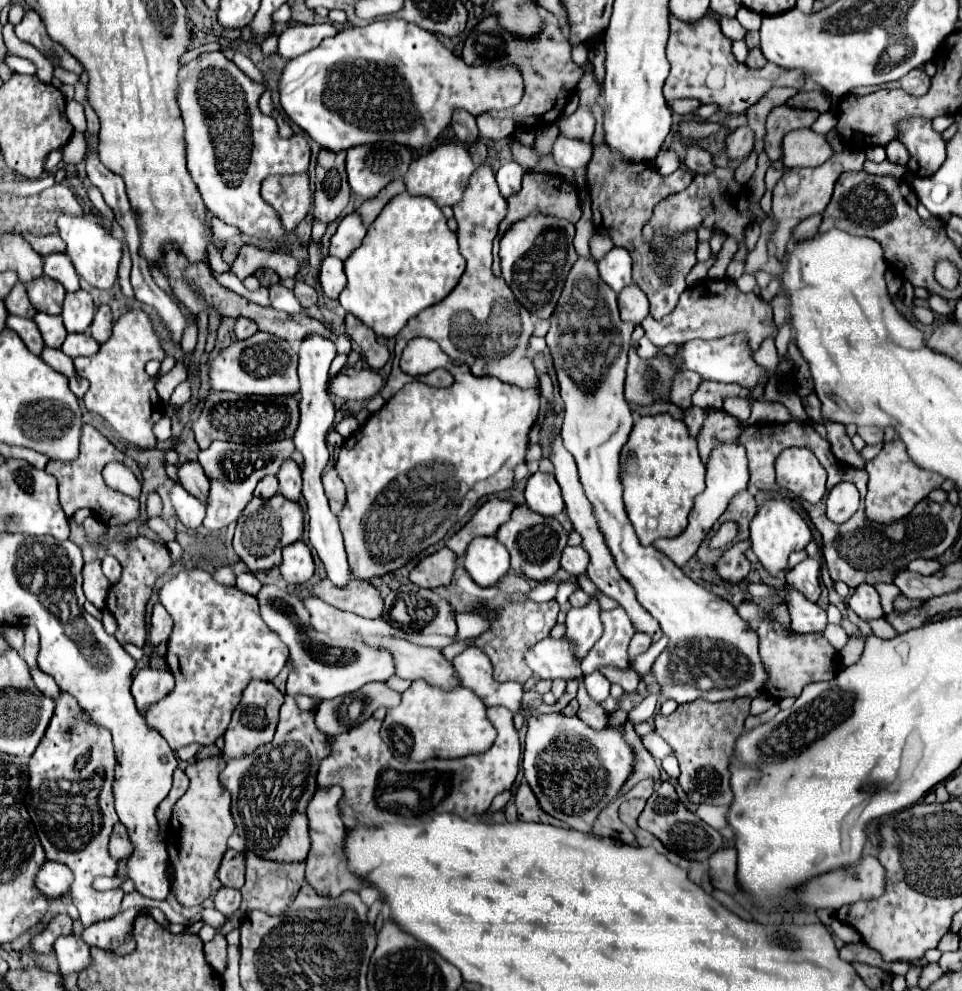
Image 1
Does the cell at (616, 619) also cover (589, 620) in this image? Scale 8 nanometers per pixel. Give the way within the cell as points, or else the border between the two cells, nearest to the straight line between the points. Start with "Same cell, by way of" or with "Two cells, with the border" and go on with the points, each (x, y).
Two cells, with the border (580, 661), (584, 659), (584, 657), (590, 652), (590, 649), (592, 649), (592, 647), (594, 647), (594, 645), (600, 640), (602, 634), (602, 611)

